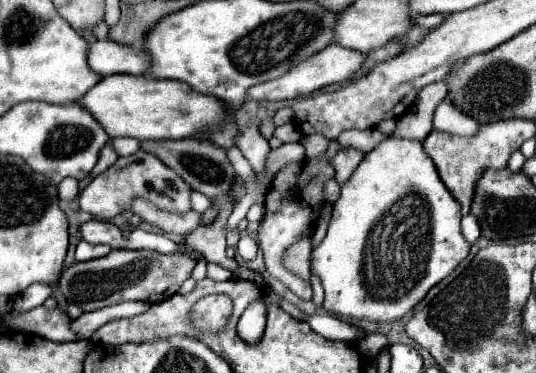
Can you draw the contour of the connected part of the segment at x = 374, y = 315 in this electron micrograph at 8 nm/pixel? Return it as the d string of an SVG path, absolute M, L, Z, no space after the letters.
M387 139L387 141L383 141L371 153L367 153L365 159L359 163L359 167L353 171L353 175L345 183L341 183L341 195L333 205L333 215L329 221L327 235L311 251L311 273L315 273L321 279L321 285L325 289L323 307L327 311L333 311L335 315L339 311L341 313L345 313L345 311L355 313L355 315L347 315L347 317L361 319L361 321L395 321L395 319L405 317L429 293L431 287L435 287L441 279L445 279L469 255L469 243L465 241L465 237L461 233L459 221L461 221L459 203L449 195L447 187L441 183L437 169L433 167L433 161L429 161L429 155L425 155L425 151L423 151L423 145L413 141L413 139Z

